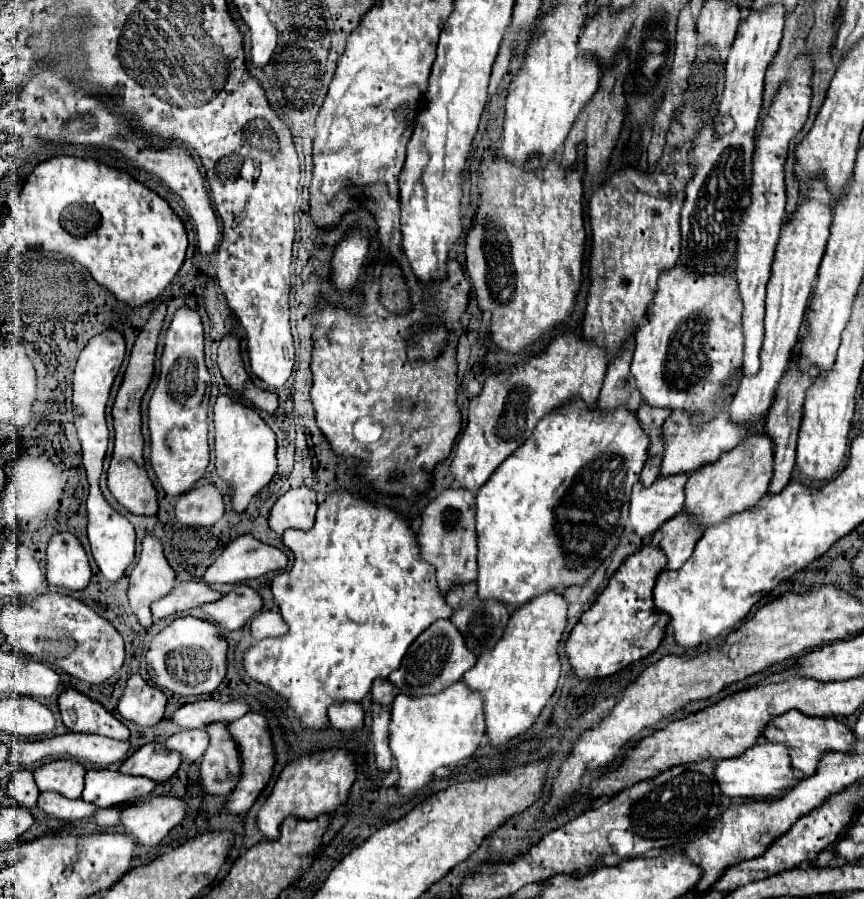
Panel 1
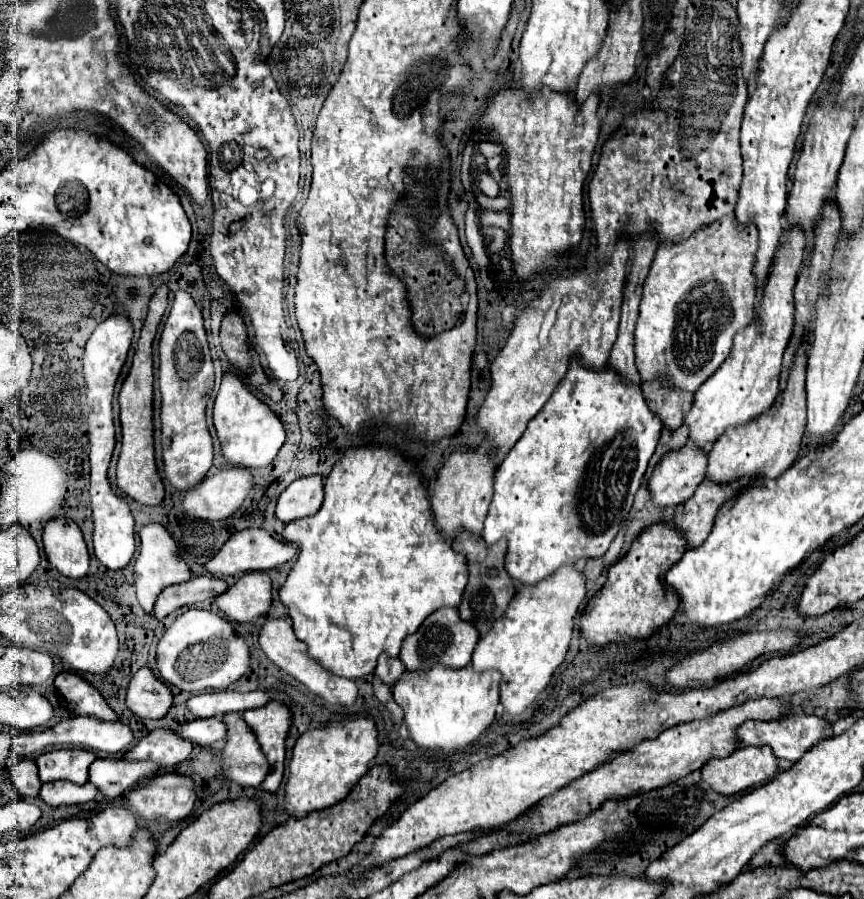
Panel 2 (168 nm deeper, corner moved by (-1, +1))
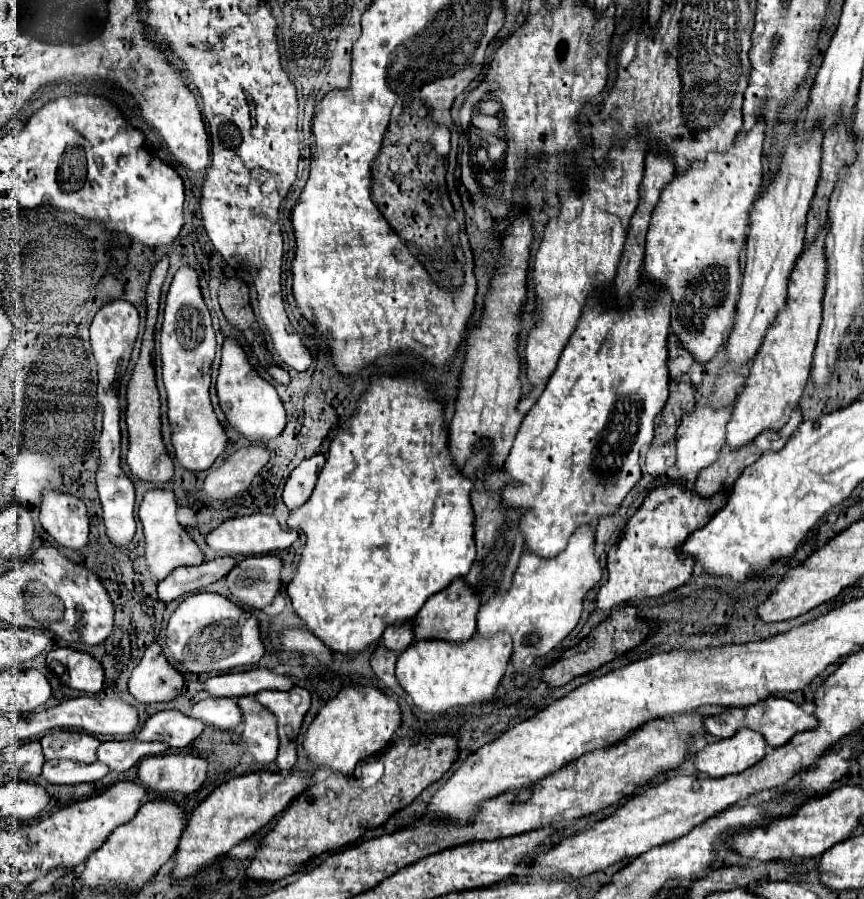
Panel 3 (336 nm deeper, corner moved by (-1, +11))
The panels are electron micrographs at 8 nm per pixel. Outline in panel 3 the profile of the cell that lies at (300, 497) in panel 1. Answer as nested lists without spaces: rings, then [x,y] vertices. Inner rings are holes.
[[[314,454],[312,458],[304,460],[300,466],[296,466],[284,486],[284,504],[290,510],[300,508],[312,494],[314,484],[318,480],[320,468],[324,466],[324,454]]]

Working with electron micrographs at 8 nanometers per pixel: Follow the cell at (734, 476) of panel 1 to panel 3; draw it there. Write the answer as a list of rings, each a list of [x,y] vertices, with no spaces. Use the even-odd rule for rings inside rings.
[[[818,236],[810,248],[802,250],[802,256],[794,264],[786,294],[786,308],[782,308],[782,314],[778,314],[770,332],[766,332],[766,340],[752,362],[750,376],[738,394],[734,416],[726,426],[726,444],[736,448],[744,446],[762,430],[782,428],[788,422],[790,412],[800,402],[812,368],[816,338],[822,324],[822,284],[826,284],[826,260],[822,260],[822,236]]]

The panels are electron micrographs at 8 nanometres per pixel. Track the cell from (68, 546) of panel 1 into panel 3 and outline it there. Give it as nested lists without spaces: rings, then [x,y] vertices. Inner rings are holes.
[[[44,490],[40,504],[40,524],[60,546],[80,550],[88,542],[88,510],[84,502],[72,494]]]

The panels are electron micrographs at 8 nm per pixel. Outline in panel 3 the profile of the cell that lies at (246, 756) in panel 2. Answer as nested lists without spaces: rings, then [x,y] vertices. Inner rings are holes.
[[[254,696],[238,698],[242,716],[244,716],[244,732],[242,740],[246,752],[250,752],[260,764],[270,764],[278,754],[278,724]]]

